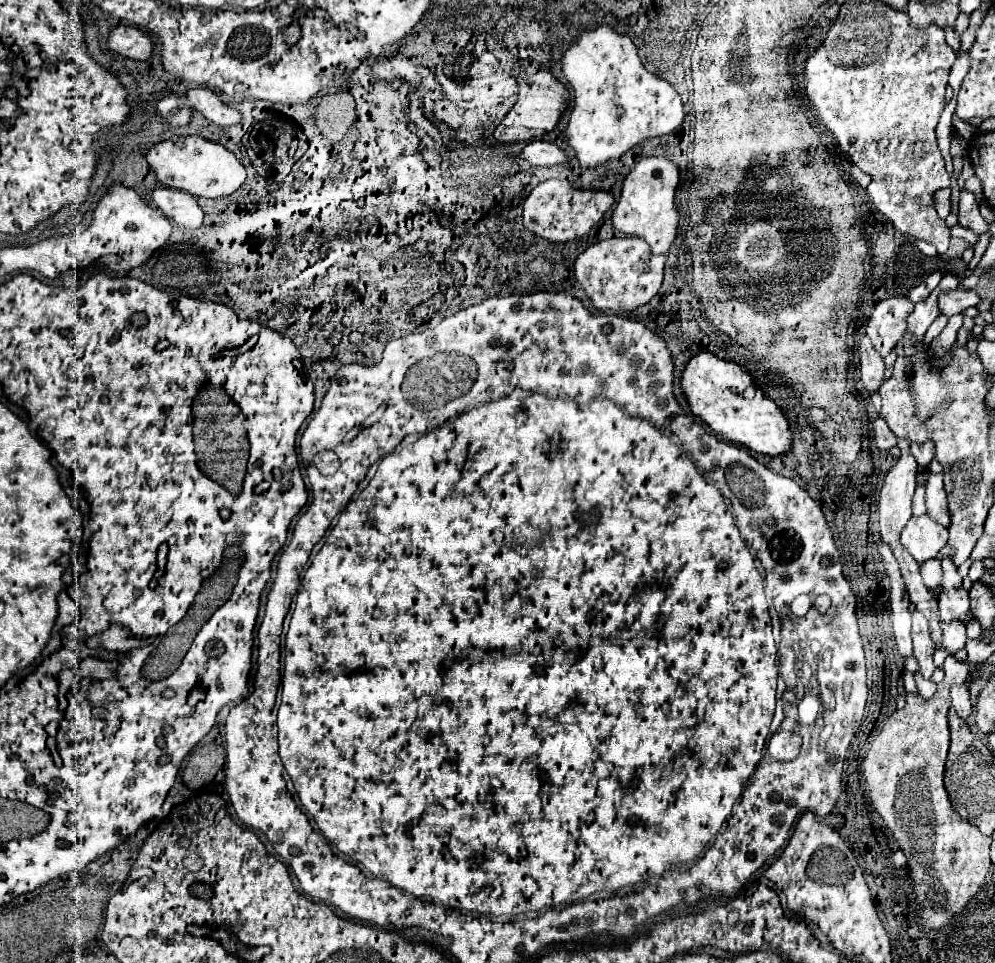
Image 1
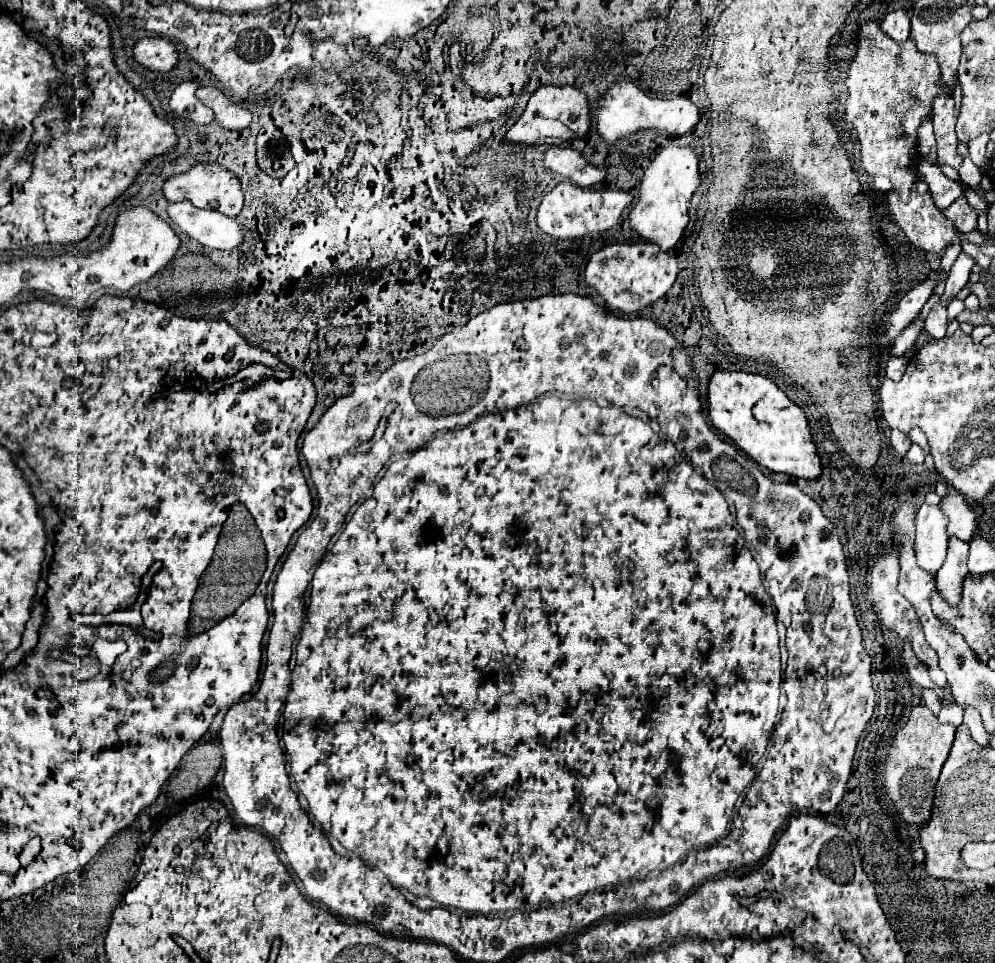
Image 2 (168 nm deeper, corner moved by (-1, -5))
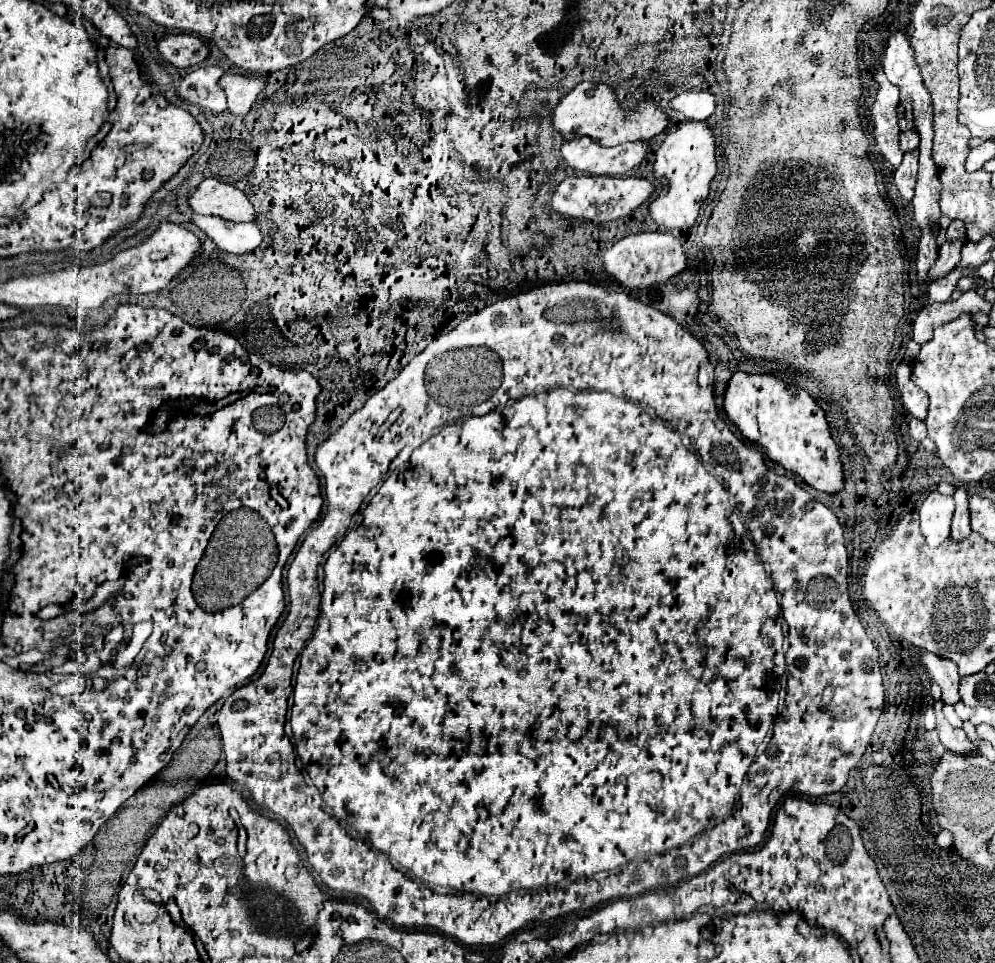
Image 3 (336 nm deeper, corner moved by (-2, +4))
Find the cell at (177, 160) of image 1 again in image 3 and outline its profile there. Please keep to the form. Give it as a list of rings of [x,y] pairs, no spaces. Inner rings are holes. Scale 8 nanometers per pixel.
[[[204,179],[188,201],[194,213],[200,215],[216,215],[234,223],[250,223],[256,219],[256,211],[246,195],[218,179]]]

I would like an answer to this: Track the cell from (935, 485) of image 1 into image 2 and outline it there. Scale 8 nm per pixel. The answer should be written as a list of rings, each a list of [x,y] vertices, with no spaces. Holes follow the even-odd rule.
[[[949,488],[949,494],[941,498],[941,510],[943,514],[947,514],[949,520],[947,534],[969,542],[971,536],[977,532],[977,514],[969,508],[969,504],[955,488]]]

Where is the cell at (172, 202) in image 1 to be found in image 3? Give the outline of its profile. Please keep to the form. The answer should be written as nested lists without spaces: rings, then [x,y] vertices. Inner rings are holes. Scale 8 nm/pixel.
[[[192,213],[194,225],[198,225],[218,247],[232,255],[244,255],[254,251],[262,243],[262,231],[256,223],[232,223],[220,217],[200,217]]]

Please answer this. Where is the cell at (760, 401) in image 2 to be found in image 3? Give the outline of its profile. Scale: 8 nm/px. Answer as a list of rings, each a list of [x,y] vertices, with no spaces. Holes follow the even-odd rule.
[[[734,373],[724,395],[724,411],[746,439],[760,445],[786,471],[802,477],[806,485],[828,495],[844,489],[838,445],[830,435],[822,407],[806,391],[794,389],[774,375]]]

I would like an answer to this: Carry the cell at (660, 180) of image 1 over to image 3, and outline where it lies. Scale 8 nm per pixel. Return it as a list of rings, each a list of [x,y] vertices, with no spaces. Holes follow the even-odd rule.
[[[704,121],[680,123],[674,133],[668,133],[664,143],[656,151],[654,175],[662,183],[660,195],[650,203],[652,219],[668,229],[692,227],[702,201],[710,193],[710,183],[716,177],[716,139]]]

